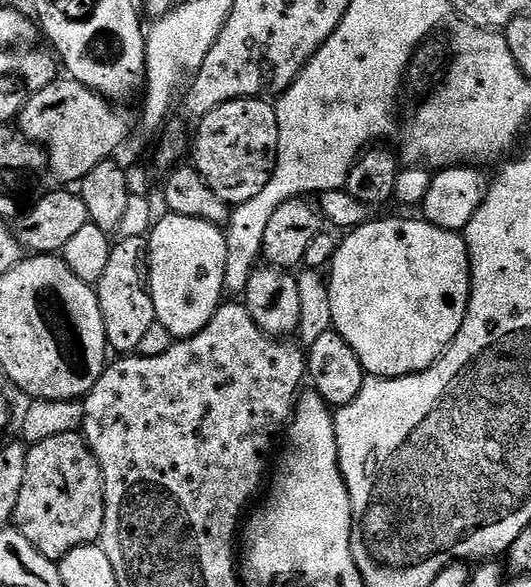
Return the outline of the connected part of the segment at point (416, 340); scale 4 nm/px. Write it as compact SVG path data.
M374 218L367 224L361 224L358 228L348 233L346 240L342 239L337 245L337 252L333 256L333 263L327 272L327 283L330 292L331 314L333 315L332 327L355 350L359 362L365 367L366 373L373 378L394 380L396 376L414 376L416 372L427 370L438 358L447 351L453 343L455 334L463 326L463 318L467 314L469 305L469 251L465 245L465 237L460 232L443 230L434 224L428 224L424 218L417 220L380 220Z

